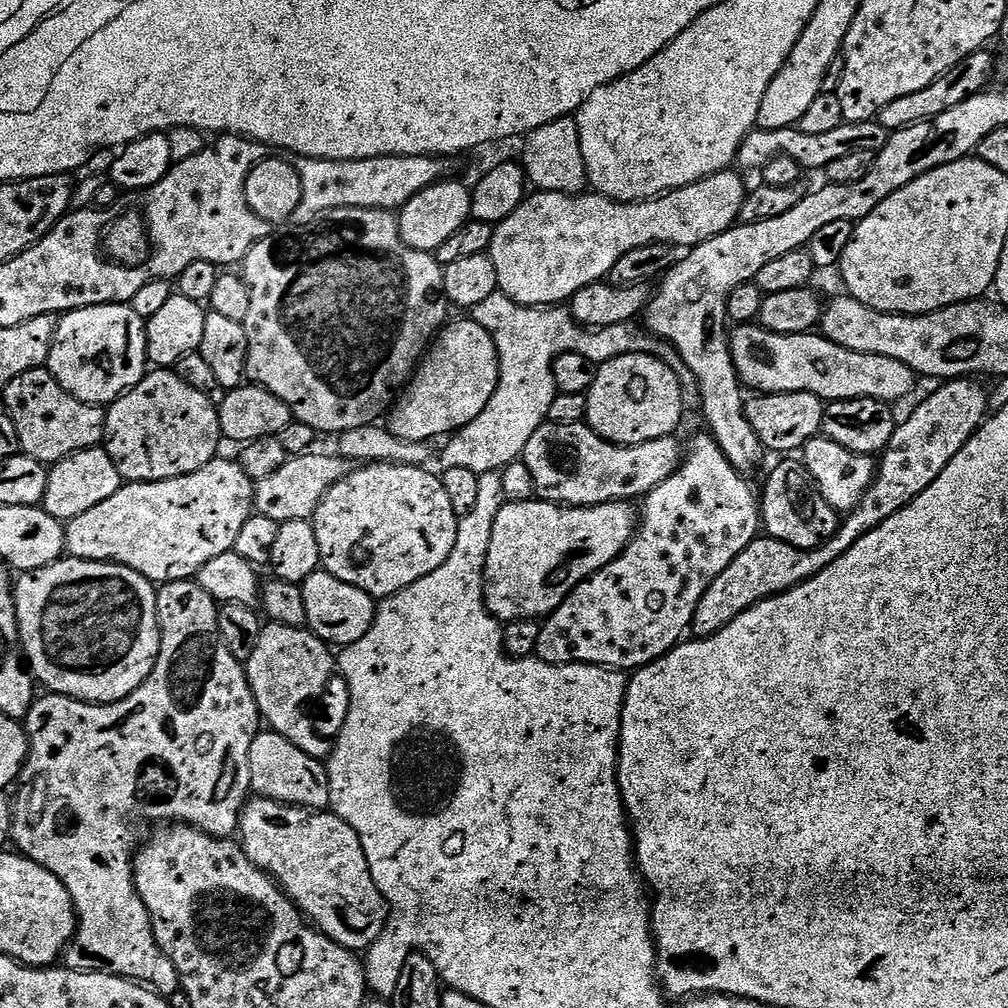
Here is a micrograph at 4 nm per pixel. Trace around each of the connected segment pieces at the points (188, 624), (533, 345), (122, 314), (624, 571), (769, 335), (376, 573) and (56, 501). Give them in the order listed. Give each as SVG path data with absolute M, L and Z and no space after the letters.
M195 579L179 580L169 584L159 585L156 593L156 609L160 623L160 653L156 659L154 670L126 698L109 704L88 704L84 700L75 700L69 696L44 694L32 701L27 716L22 723L24 732L28 735L28 757L20 772L18 787L15 789L12 806L12 835L11 843L19 855L27 860L38 862L50 874L54 874L66 886L70 898L76 907L76 935L71 944L64 949L63 967L75 972L108 972L112 976L124 976L128 980L137 981L167 998L180 990L178 970L174 970L174 962L166 958L166 954L158 946L154 936L150 914L136 892L132 862L138 851L136 827L143 820L160 820L156 822L179 822L191 824L211 836L232 838L237 835L240 826L240 814L252 792L250 782L250 746L256 735L262 731L262 717L258 710L258 702L252 693L245 665L226 650L226 642L222 642L222 634L218 630L218 601Z
M499 290L471 308L470 316L490 334L490 338L494 338L500 363L500 381L490 402L486 402L486 410L482 410L474 422L447 437L448 445L440 452L441 469L466 466L466 470L479 473L497 472L510 462L521 459L526 442L530 442L534 430L541 428L548 420L548 411L558 395L554 365L557 356L563 353L582 354L597 366L628 353L658 357L674 370L679 380L685 413L702 410L697 376L686 366L677 348L641 325L638 327L635 321L590 329L576 323L569 307L551 305L529 308L527 304L514 302Z
M103 304L63 313L56 321L56 333L46 367L74 398L87 404L107 406L138 386L138 382L142 382L149 371L146 321L132 309L131 304Z
M703 435L694 437L689 444L686 444L680 469L674 474L670 474L670 478L666 478L666 482L662 482L655 490L643 497L644 509L642 507L639 509L638 527L630 543L622 550L622 554L618 558L614 558L614 562L602 566L602 570L598 570L593 576L586 577L565 598L562 606L558 606L558 610L554 610L551 616L541 623L535 651L535 655L539 659L545 660L547 664L600 664L603 668L613 670L635 670L645 668L650 662L662 658L671 648L675 648L685 639L686 633L692 627L694 614L698 610L698 602L704 591L710 586L710 582L714 582L714 578L718 578L718 574L722 574L722 570L726 570L726 566L730 566L730 562L734 562L734 558L738 558L738 554L742 554L742 550L746 550L746 546L750 546L750 542L757 539L762 528L757 489L755 492L748 485L749 477L730 464L726 454L720 449L712 435Z
M759 323L737 324L731 329L728 349L732 351L732 361L736 373L740 375L740 383L745 389L755 390L760 394L769 392L809 392L819 400L853 400L854 398L874 398L897 402L912 392L918 383L915 372L894 358L882 358L878 354L862 354L854 350L846 350L834 342L827 340L822 334L795 332L782 334L761 328Z
M385 462L365 463L357 468L357 472L356 469L349 471L324 495L312 515L314 534L318 534L320 563L323 571L350 586L358 586L358 590L366 590L373 598L393 596L398 590L418 582L418 578L434 574L434 570L450 558L460 521L454 506L450 506L440 476L427 472L427 467Z
M103 446L87 448L51 465L42 506L46 514L61 522L67 522L78 518L78 514L86 514L86 510L98 506L98 502L106 502L106 498L110 498L110 494L114 494L121 487L118 466L114 466L108 451Z

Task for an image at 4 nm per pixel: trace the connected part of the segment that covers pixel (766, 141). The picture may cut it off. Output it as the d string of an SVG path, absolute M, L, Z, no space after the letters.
M879 119L854 122L853 124L843 123L836 130L827 131L826 134L806 134L796 126L782 130L766 130L757 127L742 142L736 155L736 164L741 169L762 170L766 166L766 162L770 162L775 156L785 156L794 158L794 162L798 162L801 169L822 170L826 166L830 166L830 162L835 162L837 158L843 158L846 154L855 154L862 150L881 152L886 146L889 135L889 129L880 125Z

